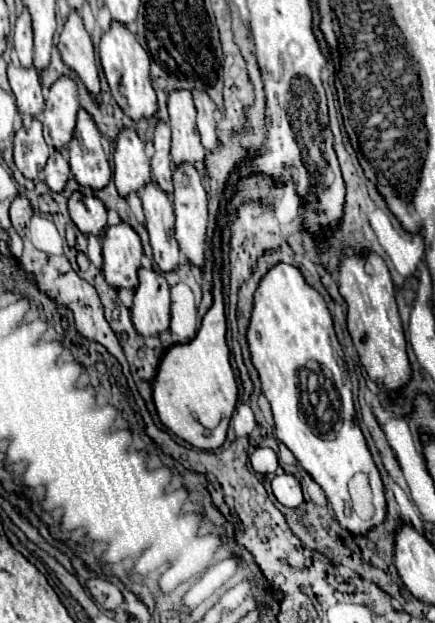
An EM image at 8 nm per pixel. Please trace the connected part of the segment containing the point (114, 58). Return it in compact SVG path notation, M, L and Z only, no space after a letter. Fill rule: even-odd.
M112 22L110 30L100 40L100 62L106 74L110 92L116 104L122 108L122 112L128 118L132 118L134 122L140 122L140 120L150 120L152 116L156 116L158 100L150 82L150 58L128 28Z

